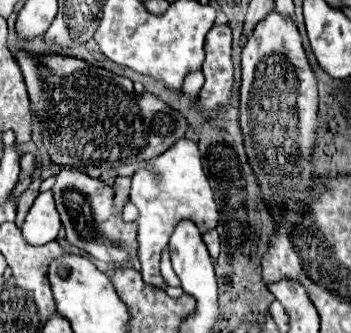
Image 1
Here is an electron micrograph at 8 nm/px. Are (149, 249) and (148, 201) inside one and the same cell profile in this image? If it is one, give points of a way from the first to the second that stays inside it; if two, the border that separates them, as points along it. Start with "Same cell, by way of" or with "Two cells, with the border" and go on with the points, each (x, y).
Same cell, by way of (146, 225)

